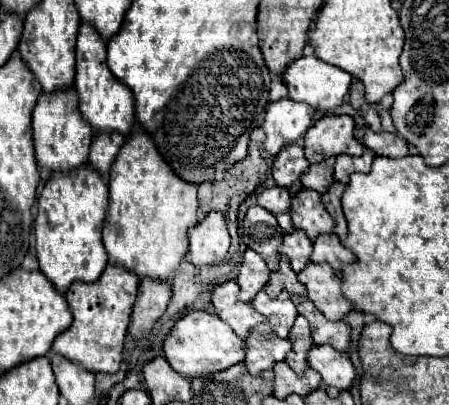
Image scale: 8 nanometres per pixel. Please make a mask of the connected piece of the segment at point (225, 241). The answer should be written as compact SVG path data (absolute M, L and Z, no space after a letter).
M209 212L191 232L189 232L189 254L191 262L201 266L225 262L229 250L229 232L221 212Z

